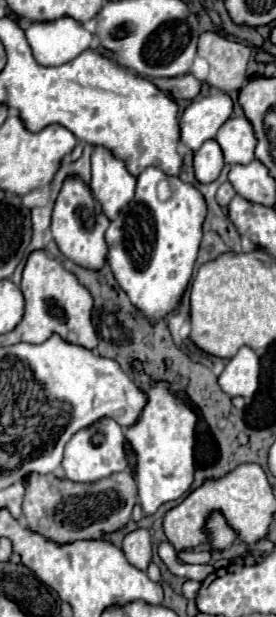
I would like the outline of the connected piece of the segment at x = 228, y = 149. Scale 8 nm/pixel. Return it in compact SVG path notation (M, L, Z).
M232 117L224 127L220 127L216 141L224 151L224 161L228 165L246 165L254 161L256 133L246 117Z

